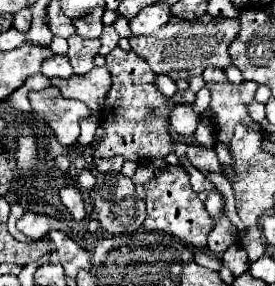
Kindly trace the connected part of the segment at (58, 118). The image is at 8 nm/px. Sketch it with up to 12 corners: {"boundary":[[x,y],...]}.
{"boundary":[[57,88],[29,94],[33,112],[51,118],[61,144],[79,138],[91,108]]}

